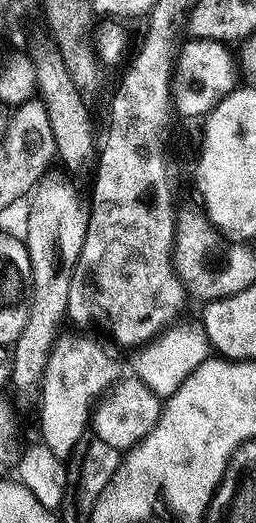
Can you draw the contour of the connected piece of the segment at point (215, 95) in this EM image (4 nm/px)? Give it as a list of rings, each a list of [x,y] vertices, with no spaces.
[[[188,38],[179,48],[179,57],[175,61],[173,80],[173,102],[180,116],[195,119],[206,116],[226,95],[236,90],[237,59],[232,48],[226,43],[212,39]]]

